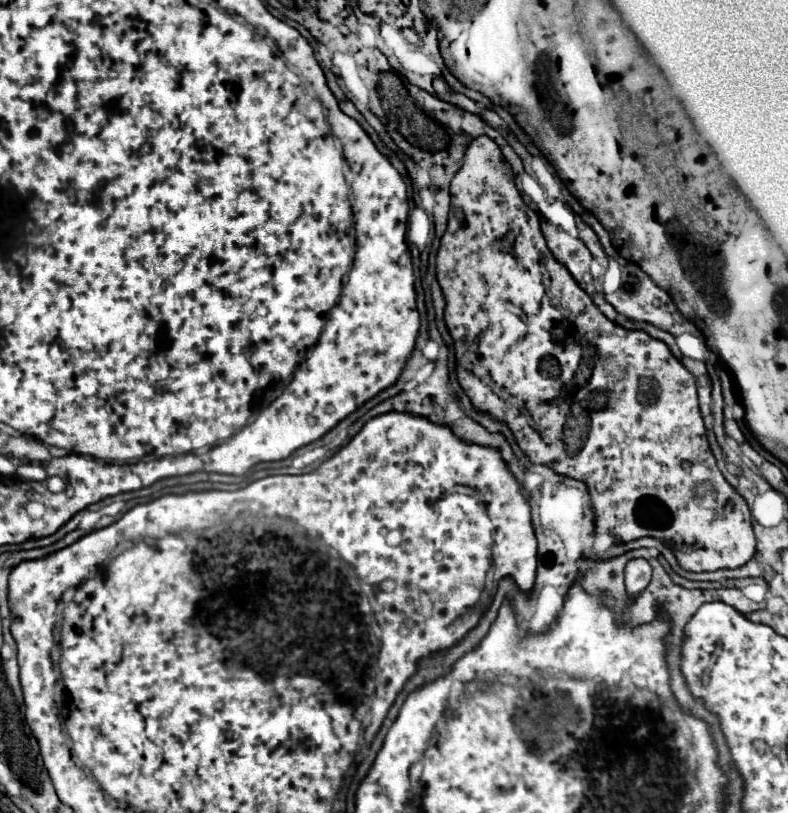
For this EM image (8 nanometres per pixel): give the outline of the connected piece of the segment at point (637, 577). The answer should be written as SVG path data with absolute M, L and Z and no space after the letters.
M632 560L626 566L626 592L632 600L640 596L640 592L650 584L652 568L646 560Z

